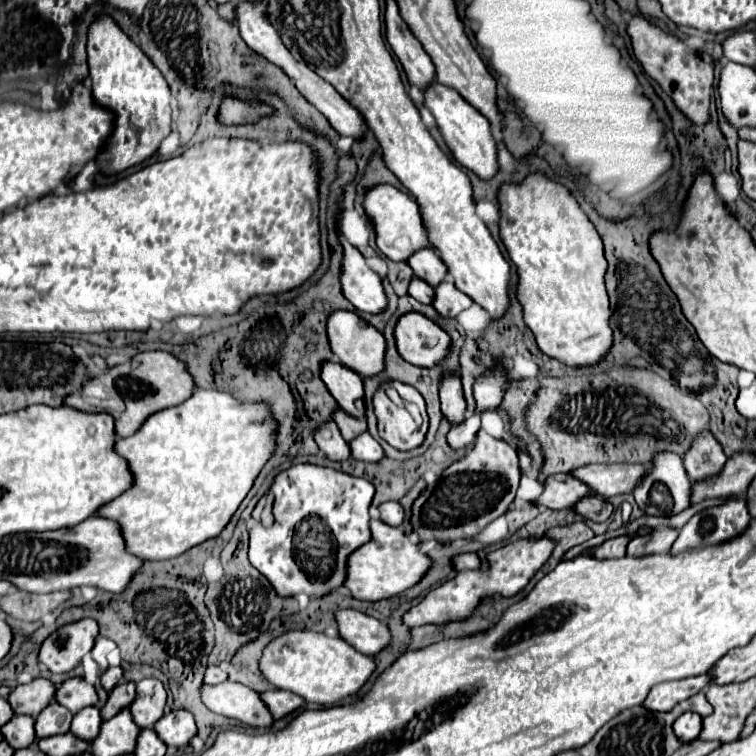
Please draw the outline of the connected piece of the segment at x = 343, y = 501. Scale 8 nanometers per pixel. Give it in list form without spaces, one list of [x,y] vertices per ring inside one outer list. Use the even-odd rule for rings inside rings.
[[[300,463],[278,473],[270,489],[276,497],[274,509],[272,509],[276,521],[270,529],[264,529],[260,525],[260,507],[254,509],[252,513],[254,527],[250,529],[250,563],[262,575],[266,575],[266,579],[282,597],[290,597],[298,593],[320,597],[320,595],[326,595],[330,589],[340,587],[346,577],[346,559],[350,551],[370,541],[368,507],[374,497],[374,485],[362,477],[354,477],[330,467]]]

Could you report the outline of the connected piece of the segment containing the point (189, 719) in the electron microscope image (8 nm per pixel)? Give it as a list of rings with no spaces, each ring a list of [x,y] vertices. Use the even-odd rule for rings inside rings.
[[[174,709],[166,713],[156,725],[154,725],[158,737],[170,745],[170,747],[180,747],[190,743],[190,739],[196,735],[196,723],[190,711],[186,709]]]

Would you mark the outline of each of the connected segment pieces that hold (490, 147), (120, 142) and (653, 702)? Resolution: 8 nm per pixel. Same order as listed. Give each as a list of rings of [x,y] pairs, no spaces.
[[[438,81],[430,83],[426,89],[422,89],[422,93],[424,93],[424,107],[436,119],[440,135],[442,135],[444,143],[448,145],[450,153],[454,155],[454,159],[462,167],[466,167],[472,173],[476,173],[480,179],[494,177],[496,171],[498,171],[496,139],[492,137],[488,119],[484,115],[478,115],[478,111],[474,111],[474,107],[470,107],[470,103],[466,103],[454,89],[444,87]]]
[[[100,17],[90,25],[88,67],[96,105],[114,113],[114,129],[102,151],[96,155],[98,171],[110,177],[150,159],[160,149],[162,139],[170,135],[170,91],[162,73],[152,65],[150,59],[146,59],[146,55],[142,55],[142,49],[132,43],[130,37],[110,17]]]
[[[708,673],[692,677],[692,679],[658,683],[650,689],[650,695],[644,699],[642,707],[646,707],[648,711],[670,711],[676,703],[700,693],[706,685],[710,685]]]

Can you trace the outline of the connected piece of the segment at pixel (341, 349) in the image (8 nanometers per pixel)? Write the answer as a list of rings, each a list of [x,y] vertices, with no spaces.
[[[332,311],[326,319],[326,333],[328,333],[330,347],[332,347],[334,355],[338,357],[338,361],[342,365],[354,369],[362,377],[378,375],[382,371],[384,355],[386,355],[384,335],[378,329],[374,329],[370,323],[360,319],[356,313],[352,313],[352,311]]]

